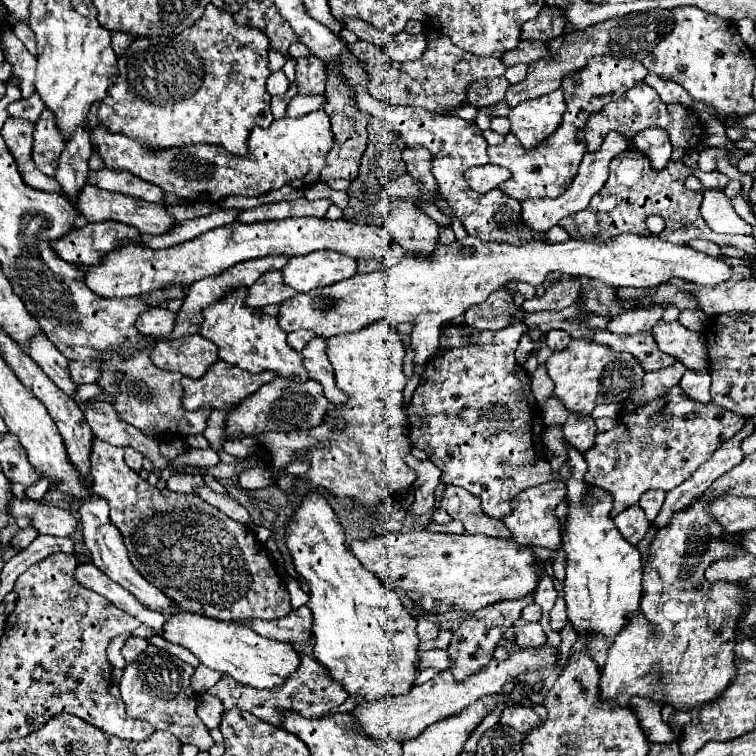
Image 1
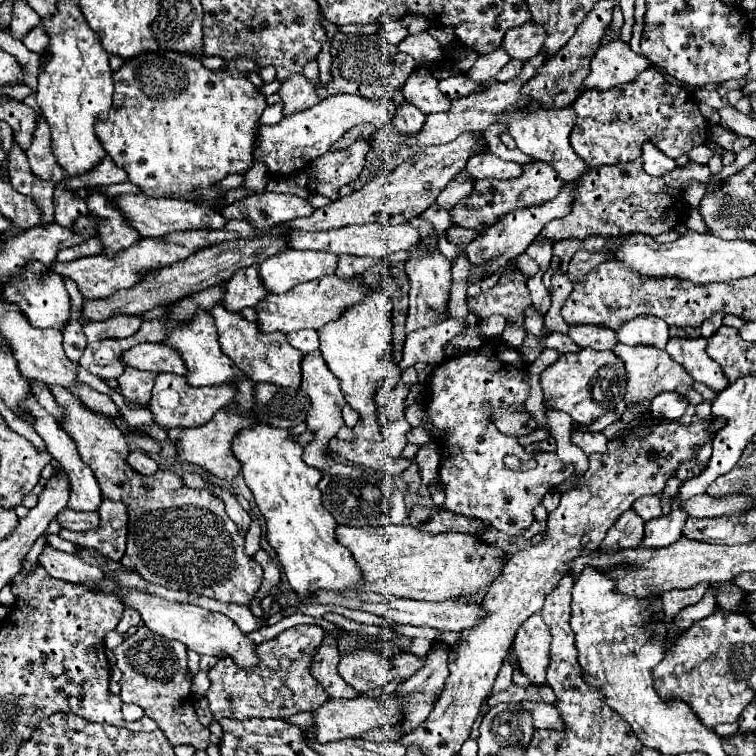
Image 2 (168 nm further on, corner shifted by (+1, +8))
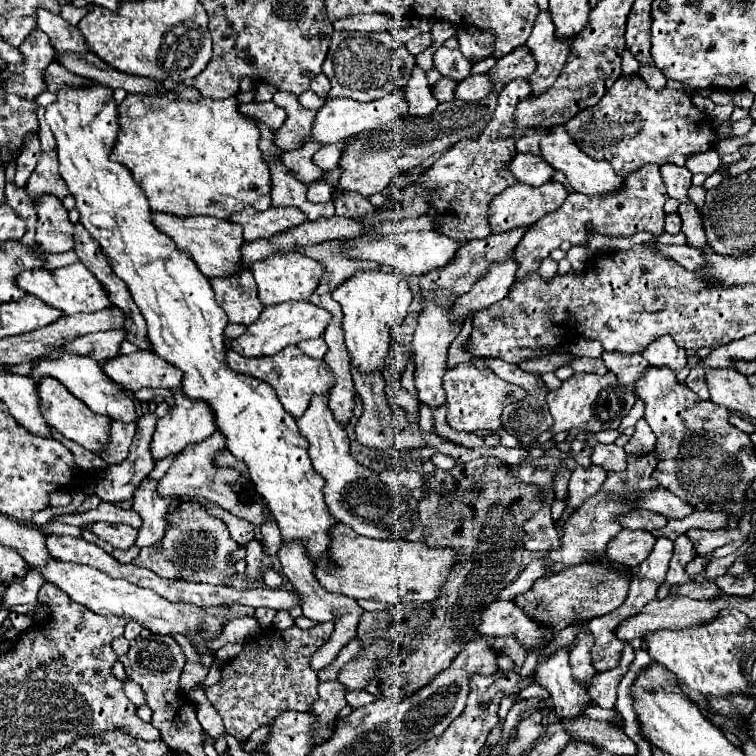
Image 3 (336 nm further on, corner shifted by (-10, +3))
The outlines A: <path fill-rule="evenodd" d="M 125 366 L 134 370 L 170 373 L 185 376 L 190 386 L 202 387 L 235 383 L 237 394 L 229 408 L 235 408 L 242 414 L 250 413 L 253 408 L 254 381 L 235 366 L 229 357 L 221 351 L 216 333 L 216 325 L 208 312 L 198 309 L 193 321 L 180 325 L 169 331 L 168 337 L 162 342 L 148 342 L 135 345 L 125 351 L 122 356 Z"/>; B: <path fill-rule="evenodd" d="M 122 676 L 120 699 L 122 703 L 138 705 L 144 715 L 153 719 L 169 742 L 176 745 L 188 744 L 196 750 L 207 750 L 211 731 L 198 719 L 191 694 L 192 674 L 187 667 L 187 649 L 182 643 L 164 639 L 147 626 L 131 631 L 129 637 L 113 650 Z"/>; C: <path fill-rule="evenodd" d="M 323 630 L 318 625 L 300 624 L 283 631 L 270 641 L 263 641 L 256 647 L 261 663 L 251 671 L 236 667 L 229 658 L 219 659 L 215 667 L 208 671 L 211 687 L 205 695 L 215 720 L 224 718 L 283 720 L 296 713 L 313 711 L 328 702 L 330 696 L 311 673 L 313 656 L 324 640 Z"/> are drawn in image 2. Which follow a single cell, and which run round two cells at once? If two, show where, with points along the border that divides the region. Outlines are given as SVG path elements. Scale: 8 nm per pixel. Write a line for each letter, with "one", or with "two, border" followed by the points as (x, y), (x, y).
A: two, border (163, 342), (172, 346), (181, 355), (185, 366), (185, 375)
B: one
C: one

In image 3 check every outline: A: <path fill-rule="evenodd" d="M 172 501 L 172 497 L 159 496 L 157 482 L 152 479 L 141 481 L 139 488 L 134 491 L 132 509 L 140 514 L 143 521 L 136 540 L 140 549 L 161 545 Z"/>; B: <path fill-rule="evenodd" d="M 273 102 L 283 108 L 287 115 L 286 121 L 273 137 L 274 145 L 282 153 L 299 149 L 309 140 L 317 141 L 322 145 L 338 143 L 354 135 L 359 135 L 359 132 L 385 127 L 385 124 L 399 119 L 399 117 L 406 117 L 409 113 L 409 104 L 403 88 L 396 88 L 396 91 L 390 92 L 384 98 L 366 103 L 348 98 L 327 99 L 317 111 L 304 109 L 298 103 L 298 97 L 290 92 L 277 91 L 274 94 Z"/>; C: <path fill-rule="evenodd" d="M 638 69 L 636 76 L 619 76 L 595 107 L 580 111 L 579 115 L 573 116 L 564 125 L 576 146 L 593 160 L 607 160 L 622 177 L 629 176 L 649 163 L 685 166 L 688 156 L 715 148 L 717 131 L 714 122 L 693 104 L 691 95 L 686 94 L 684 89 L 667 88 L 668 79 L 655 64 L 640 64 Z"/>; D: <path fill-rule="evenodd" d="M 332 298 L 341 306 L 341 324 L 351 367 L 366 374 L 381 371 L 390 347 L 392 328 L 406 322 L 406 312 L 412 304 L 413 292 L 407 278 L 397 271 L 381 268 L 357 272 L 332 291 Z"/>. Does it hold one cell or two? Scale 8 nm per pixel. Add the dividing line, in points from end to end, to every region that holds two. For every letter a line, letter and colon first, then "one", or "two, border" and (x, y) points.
A: one
B: two, border (317, 111), (311, 126), (310, 135), (305, 141)
C: two, border (637, 75), (653, 89), (657, 90), (665, 87)
D: one

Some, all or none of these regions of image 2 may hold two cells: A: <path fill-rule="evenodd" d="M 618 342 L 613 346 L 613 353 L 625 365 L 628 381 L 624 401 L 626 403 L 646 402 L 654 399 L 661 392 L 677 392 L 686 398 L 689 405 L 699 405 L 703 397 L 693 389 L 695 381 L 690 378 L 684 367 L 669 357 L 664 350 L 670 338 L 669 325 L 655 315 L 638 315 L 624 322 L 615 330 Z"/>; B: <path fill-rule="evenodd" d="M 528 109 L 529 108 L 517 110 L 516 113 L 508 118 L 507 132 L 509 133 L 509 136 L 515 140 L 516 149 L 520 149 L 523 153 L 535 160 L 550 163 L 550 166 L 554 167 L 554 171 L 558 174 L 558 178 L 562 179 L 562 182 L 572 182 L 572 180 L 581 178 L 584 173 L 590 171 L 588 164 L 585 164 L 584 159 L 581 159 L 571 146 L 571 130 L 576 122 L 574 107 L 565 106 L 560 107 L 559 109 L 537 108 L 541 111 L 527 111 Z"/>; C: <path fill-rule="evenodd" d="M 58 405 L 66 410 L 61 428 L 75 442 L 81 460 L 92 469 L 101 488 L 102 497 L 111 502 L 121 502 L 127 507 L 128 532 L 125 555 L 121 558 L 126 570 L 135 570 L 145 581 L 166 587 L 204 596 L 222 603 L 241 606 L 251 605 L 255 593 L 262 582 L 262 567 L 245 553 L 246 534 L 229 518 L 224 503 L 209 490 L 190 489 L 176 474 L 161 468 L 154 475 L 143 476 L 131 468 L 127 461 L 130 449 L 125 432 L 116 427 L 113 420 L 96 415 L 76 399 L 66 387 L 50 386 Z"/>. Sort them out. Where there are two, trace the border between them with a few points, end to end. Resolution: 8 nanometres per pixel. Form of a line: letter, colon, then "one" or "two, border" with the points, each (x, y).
A: two, border (618, 342), (653, 345), (663, 350)
B: one
C: one

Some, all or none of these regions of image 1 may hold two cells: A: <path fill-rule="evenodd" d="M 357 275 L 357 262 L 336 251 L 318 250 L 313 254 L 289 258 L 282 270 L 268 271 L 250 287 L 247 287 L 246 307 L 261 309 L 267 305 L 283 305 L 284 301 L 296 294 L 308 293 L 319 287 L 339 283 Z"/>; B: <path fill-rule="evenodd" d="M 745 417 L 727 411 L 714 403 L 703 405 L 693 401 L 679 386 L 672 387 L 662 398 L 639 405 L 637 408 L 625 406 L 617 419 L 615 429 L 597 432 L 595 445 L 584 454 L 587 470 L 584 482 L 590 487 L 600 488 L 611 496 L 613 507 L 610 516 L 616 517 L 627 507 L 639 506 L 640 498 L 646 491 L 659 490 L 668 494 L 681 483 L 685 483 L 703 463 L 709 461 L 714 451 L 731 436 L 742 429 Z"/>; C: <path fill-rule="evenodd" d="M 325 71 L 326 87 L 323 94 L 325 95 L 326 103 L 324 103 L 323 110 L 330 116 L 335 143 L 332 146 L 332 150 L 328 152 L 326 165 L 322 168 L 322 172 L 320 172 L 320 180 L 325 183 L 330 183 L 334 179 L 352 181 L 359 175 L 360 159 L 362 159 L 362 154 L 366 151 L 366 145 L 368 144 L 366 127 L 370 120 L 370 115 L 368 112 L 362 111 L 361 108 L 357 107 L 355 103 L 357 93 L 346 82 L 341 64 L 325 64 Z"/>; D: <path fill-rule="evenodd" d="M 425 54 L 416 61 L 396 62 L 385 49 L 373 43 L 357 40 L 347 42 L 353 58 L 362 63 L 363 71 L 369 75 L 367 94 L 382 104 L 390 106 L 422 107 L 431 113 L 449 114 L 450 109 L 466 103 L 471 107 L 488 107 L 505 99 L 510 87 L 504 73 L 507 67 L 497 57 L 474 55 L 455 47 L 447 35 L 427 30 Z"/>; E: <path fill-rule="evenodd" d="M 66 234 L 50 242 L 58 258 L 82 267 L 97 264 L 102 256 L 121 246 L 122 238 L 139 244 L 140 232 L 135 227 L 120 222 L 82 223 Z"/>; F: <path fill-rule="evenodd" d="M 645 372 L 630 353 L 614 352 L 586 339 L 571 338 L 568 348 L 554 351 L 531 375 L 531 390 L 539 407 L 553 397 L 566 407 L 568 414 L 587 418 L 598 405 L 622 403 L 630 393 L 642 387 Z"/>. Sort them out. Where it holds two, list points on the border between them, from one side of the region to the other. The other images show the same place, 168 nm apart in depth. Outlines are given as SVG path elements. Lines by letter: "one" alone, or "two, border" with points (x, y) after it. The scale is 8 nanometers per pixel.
A: two, border (281, 270), (282, 281), (297, 293)
B: one
C: one
D: two, border (502, 76), (475, 78), (465, 87), (466, 102)
E: one
F: two, border (545, 364), (546, 373), (554, 385), (553, 396)

